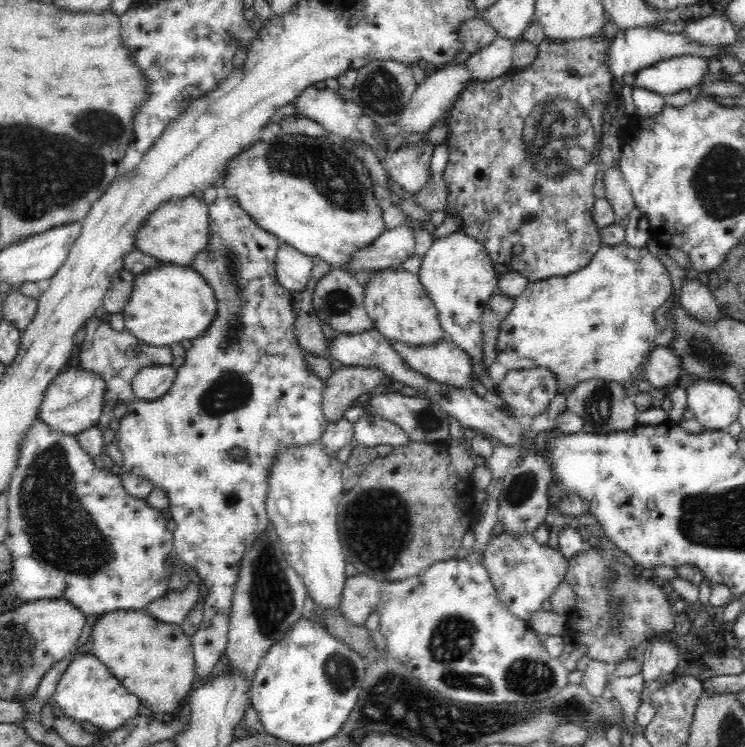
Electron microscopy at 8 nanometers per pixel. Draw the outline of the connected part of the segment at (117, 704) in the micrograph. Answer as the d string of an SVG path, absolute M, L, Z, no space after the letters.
M84 653L73 659L58 682L53 700L65 717L82 724L89 722L100 731L120 728L130 718L138 715L140 700L129 694L96 656Z

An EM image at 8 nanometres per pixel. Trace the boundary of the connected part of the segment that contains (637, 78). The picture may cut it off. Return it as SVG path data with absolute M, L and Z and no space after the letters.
M680 54L659 60L634 73L633 88L642 88L656 94L666 95L688 90L708 72L708 65L701 57Z

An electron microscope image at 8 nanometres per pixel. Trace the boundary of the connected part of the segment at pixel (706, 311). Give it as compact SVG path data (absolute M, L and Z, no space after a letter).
M697 278L684 280L678 299L688 314L703 322L714 322L721 314L707 284Z

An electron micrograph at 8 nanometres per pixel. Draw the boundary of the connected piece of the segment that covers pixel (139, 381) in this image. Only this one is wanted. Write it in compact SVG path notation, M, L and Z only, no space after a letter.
M171 365L146 367L134 377L132 388L137 399L155 401L170 390L175 378L176 369Z

